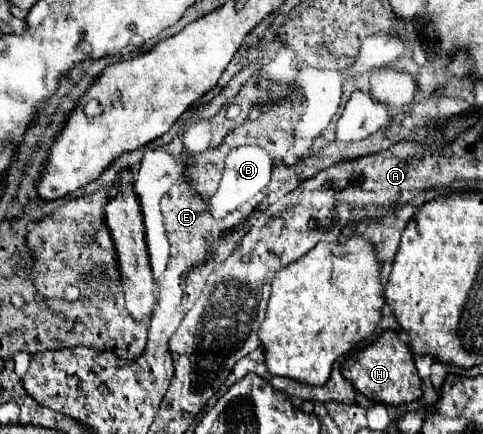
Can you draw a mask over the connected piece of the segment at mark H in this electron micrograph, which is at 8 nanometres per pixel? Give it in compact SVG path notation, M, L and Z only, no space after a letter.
M391 329L383 331L381 337L373 345L367 345L353 359L349 359L349 363L345 363L343 375L345 375L345 379L351 381L351 385L361 395L365 395L367 399L371 399L375 403L397 407L397 405L411 403L411 401L417 401L423 397L421 377L417 373L413 353L411 353L409 345L399 341L397 333Z

